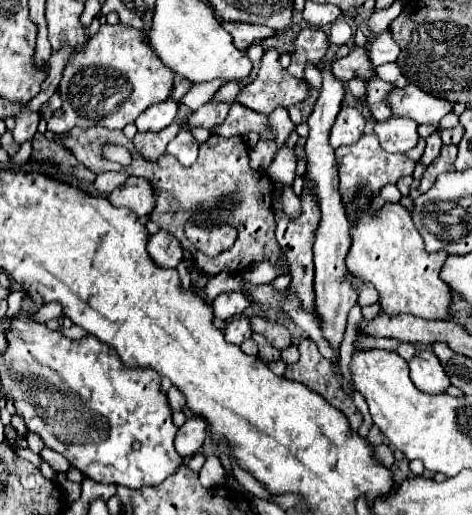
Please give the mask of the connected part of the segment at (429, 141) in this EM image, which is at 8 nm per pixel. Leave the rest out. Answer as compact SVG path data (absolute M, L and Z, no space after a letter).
M434 131L430 137L426 137L426 151L422 155L422 163L430 165L430 161L434 161L434 157L438 157L442 147L442 139L440 139L440 131Z

